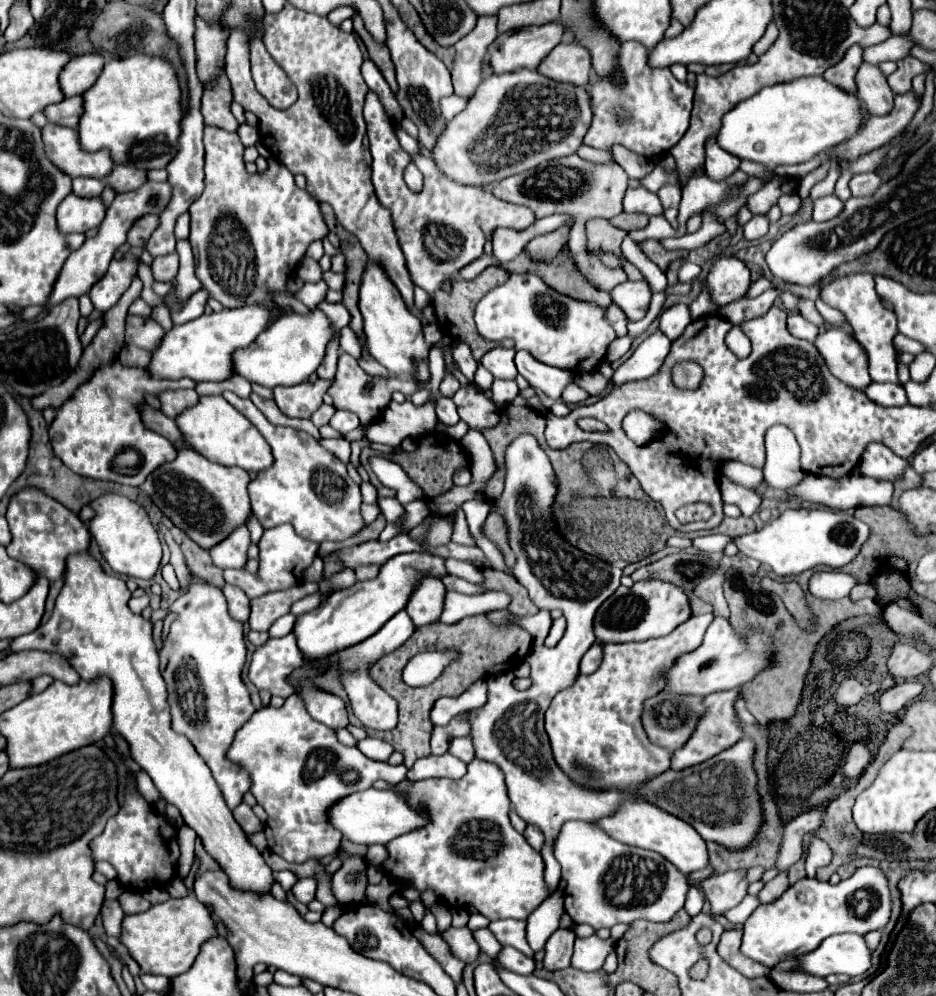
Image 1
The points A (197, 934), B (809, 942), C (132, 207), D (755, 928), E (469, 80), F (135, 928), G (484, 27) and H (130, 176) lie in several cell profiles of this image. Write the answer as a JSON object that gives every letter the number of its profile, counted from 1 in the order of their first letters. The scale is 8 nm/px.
{"A":1,"B":2,"C":3,"D":2,"E":4,"F":1,"G":4,"H":5}

